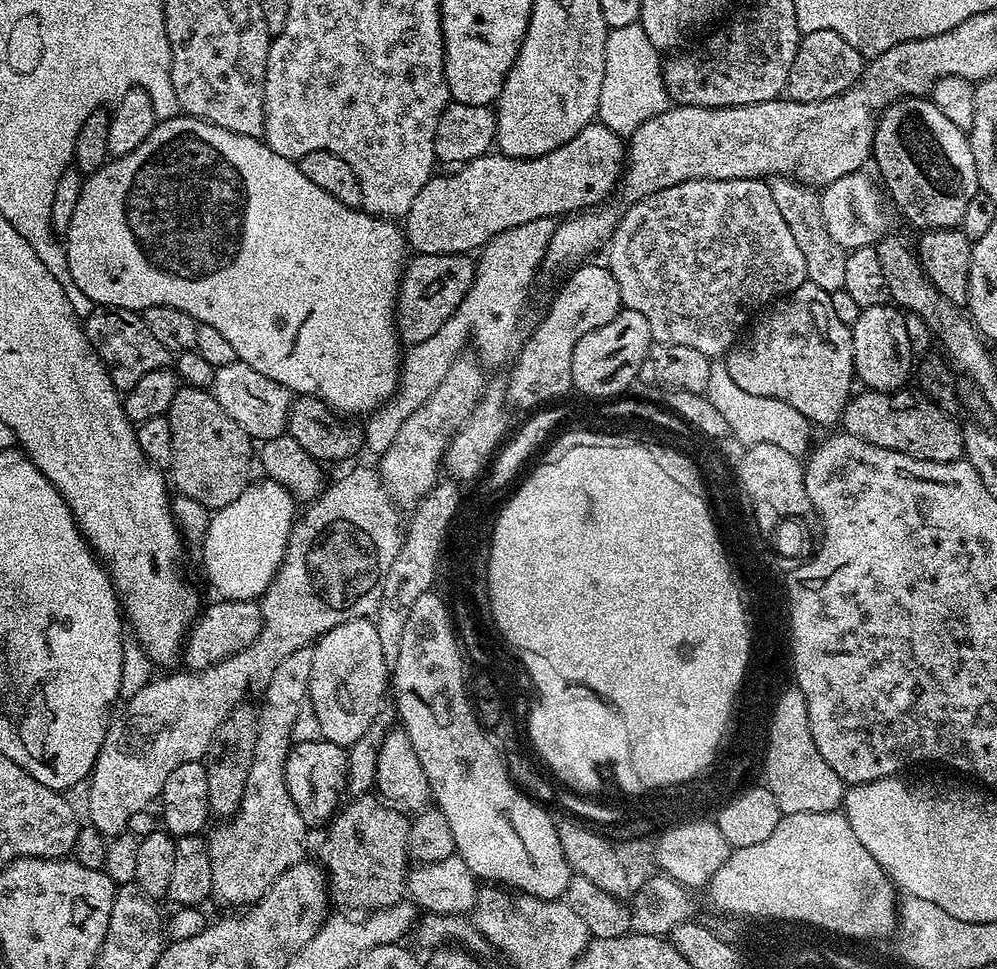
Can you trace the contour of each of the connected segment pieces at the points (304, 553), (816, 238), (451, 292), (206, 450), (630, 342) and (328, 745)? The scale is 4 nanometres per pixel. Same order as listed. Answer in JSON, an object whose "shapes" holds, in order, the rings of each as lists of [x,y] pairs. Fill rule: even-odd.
{"shapes":[[[[375,467],[352,468],[331,484],[332,481],[293,523],[284,561],[258,601],[262,610],[262,630],[252,645],[228,660],[219,660],[217,664],[203,668],[201,672],[179,670],[173,676],[157,675],[138,694],[128,698],[125,708],[121,707],[118,715],[109,723],[92,774],[86,780],[86,820],[105,838],[121,835],[127,829],[132,815],[151,809],[160,799],[166,778],[170,778],[170,774],[174,774],[182,762],[205,759],[215,731],[235,707],[249,699],[248,692],[263,693],[278,662],[282,662],[286,654],[294,654],[294,650],[315,645],[335,624],[375,617],[378,602],[382,598],[384,579],[390,566],[394,566],[394,558],[398,558],[402,539],[401,509],[388,496]]],[[[776,178],[770,184],[774,194],[774,203],[782,218],[786,218],[786,226],[790,226],[790,234],[794,234],[794,242],[798,242],[798,250],[802,250],[802,258],[806,258],[806,274],[814,286],[822,286],[829,294],[839,292],[846,282],[846,258],[848,252],[830,234],[826,234],[826,226],[822,222],[822,210],[817,189],[791,178]]],[[[459,252],[413,255],[404,265],[400,288],[396,291],[396,331],[401,345],[411,346],[434,338],[434,334],[446,326],[454,310],[462,306],[475,277],[476,260],[471,255]]],[[[181,386],[166,415],[172,427],[172,457],[166,465],[171,487],[179,495],[194,498],[194,502],[202,502],[202,506],[210,510],[230,506],[230,502],[246,490],[253,475],[252,437],[218,406],[215,396],[206,388]]],[[[621,307],[620,312],[614,314],[614,318],[610,318],[610,322],[606,322],[606,326],[598,326],[594,330],[590,330],[590,334],[582,334],[578,346],[574,346],[574,358],[572,359],[573,389],[577,393],[580,391],[581,397],[586,398],[598,391],[605,395],[609,390],[624,388],[637,383],[642,370],[642,362],[646,362],[646,354],[652,348],[653,343],[646,317],[643,314],[638,314],[638,310]]],[[[323,738],[310,742],[296,742],[289,747],[288,757],[284,762],[286,790],[298,806],[305,825],[327,825],[341,807],[340,795],[346,792],[346,766],[348,753],[341,745]]]]}

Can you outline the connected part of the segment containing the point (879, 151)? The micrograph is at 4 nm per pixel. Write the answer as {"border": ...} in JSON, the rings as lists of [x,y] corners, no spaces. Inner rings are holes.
{"border":[[[909,96],[903,100],[895,100],[885,108],[876,122],[872,154],[874,165],[880,171],[879,179],[891,203],[892,200],[896,203],[897,210],[916,230],[960,227],[962,214],[966,214],[970,198],[974,198],[974,194],[980,191],[978,170],[974,166],[974,154],[970,150],[967,131],[954,126],[954,122],[950,122],[950,118],[946,118],[946,114],[942,114],[942,110],[934,106],[931,98]]]}

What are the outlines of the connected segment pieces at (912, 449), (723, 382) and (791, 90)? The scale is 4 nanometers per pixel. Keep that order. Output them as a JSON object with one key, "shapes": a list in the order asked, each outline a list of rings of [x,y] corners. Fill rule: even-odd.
{"shapes":[[[[871,390],[857,391],[852,399],[849,400],[847,406],[844,407],[844,412],[840,415],[840,424],[842,425],[843,431],[849,432],[854,438],[862,438],[874,446],[882,446],[886,450],[910,454],[914,458],[922,458],[923,460],[929,460],[930,462],[954,462],[955,460],[961,459],[964,454],[964,430],[961,421],[956,421],[957,417],[953,415],[953,413],[943,412],[934,401],[928,399],[927,396],[921,394],[919,391],[908,391],[909,390],[897,390],[894,392],[874,392]]],[[[723,362],[713,363],[710,370],[710,382],[706,393],[708,400],[726,418],[729,433],[741,440],[741,445],[761,444],[770,442],[770,446],[778,446],[789,454],[803,457],[813,447],[813,425],[794,406],[786,406],[786,402],[778,402],[778,398],[762,398],[758,394],[746,394],[730,378],[727,366]],[[805,451],[805,452],[804,452]]],[[[814,30],[803,33],[800,37],[798,54],[794,54],[794,66],[788,68],[788,87],[786,89],[787,99],[798,102],[822,102],[826,98],[834,98],[842,94],[851,84],[857,80],[860,73],[864,71],[865,57],[860,55],[842,34],[834,34],[834,30]]]]}

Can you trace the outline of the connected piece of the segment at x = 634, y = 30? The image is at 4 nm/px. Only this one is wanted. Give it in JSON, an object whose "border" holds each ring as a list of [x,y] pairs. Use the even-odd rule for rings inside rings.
{"border":[[[637,22],[611,29],[604,38],[604,77],[600,112],[612,112],[611,123],[617,129],[626,127],[625,129],[631,130],[662,114],[669,107],[668,91],[662,73],[662,56],[651,44],[642,24]]]}

